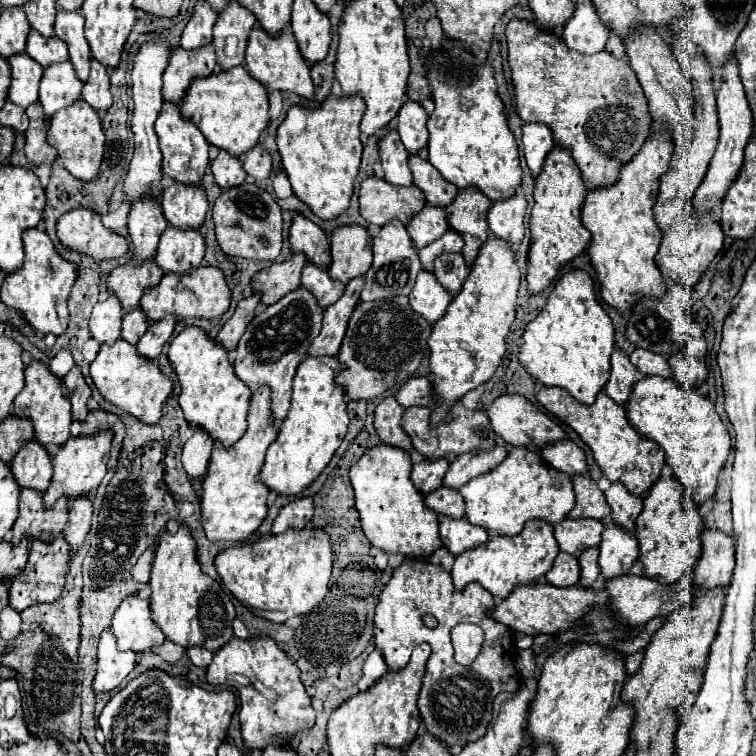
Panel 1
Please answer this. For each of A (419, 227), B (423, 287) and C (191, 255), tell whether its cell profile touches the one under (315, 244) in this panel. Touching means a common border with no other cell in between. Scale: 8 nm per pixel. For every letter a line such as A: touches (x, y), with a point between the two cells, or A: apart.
A: apart
B: apart
C: apart

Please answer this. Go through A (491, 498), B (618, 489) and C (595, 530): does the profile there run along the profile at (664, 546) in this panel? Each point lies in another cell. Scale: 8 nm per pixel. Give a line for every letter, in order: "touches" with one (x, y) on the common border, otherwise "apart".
A: apart
B: touches (639, 514)
C: apart

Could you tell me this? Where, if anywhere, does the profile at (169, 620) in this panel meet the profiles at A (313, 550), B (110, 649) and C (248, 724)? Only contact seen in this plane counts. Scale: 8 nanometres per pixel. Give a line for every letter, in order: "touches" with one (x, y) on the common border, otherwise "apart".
A: touches (225, 587)
B: apart
C: touches (223, 644)

